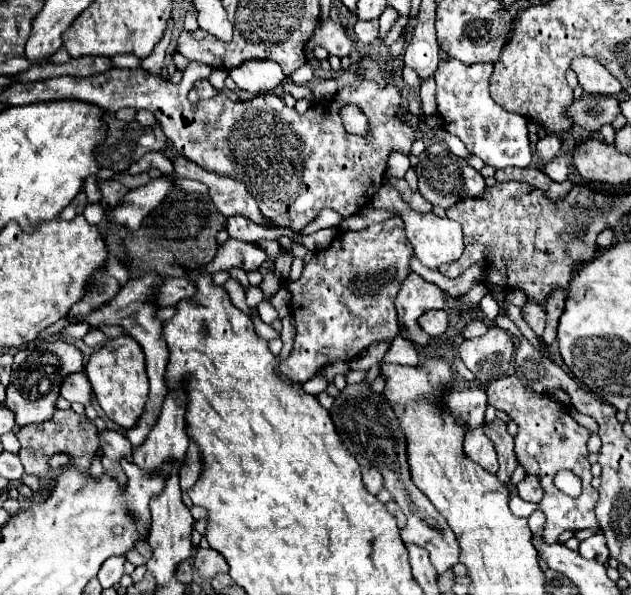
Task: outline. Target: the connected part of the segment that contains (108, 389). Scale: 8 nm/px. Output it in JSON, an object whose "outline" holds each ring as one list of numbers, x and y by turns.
{"outline":[[128,335,106,341,98,351,94,351,86,363,86,375,90,379,92,391,104,409,104,413,118,425,130,429,136,425,144,403,148,399,148,377,144,367,142,347]]}

